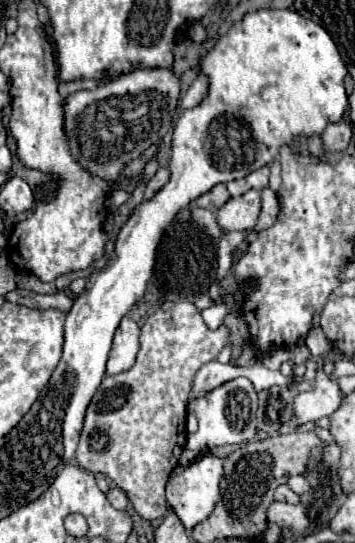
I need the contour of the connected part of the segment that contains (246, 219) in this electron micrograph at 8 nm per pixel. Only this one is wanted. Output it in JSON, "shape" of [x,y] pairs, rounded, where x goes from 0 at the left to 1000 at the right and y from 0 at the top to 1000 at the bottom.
{"shape":[[[704,350],[670,365],[648,365],[614,390],[614,413],[637,424],[704,424],[732,398],[732,354]]]}

